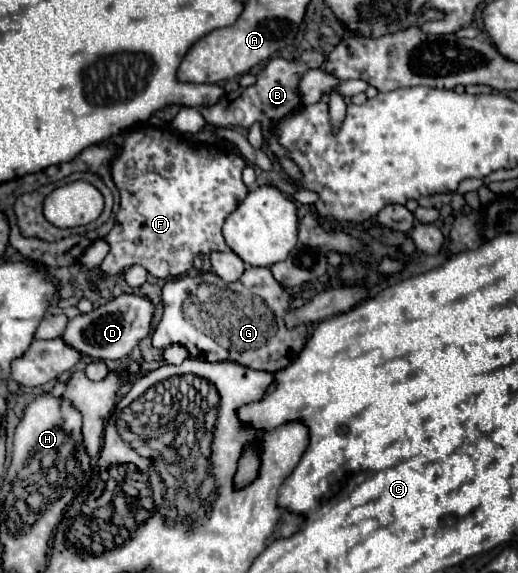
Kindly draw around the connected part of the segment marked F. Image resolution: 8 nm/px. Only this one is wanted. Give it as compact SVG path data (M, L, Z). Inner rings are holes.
M144 125L128 133L122 153L112 163L112 179L120 191L120 213L114 229L104 237L110 253L100 269L106 275L118 275L132 265L142 265L154 277L182 277L192 269L194 255L208 255L210 251L228 251L222 237L222 223L234 207L246 197L248 187L242 181L246 161L236 151L218 149L214 145L192 145L170 129L152 129ZM140 239L140 245L134 243Z

